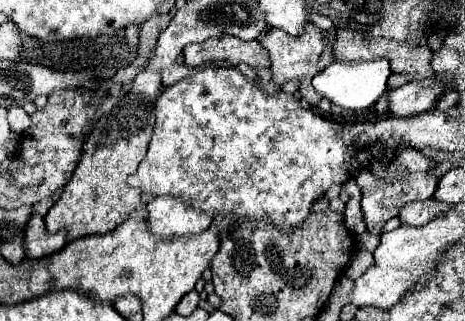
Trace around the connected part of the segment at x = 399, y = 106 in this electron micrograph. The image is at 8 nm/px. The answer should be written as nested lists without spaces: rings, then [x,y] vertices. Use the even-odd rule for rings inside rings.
[[[407,82],[399,88],[389,90],[389,110],[395,116],[415,116],[433,108],[443,92],[441,84]]]

